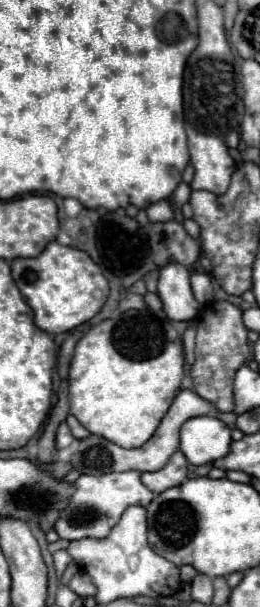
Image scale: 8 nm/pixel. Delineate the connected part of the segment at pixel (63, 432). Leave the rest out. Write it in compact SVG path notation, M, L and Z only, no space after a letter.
M63 422L61 426L59 426L55 442L57 442L57 448L67 448L67 446L69 446L69 444L73 442L73 436L71 436L71 430L69 430L69 426L67 426L65 422Z

